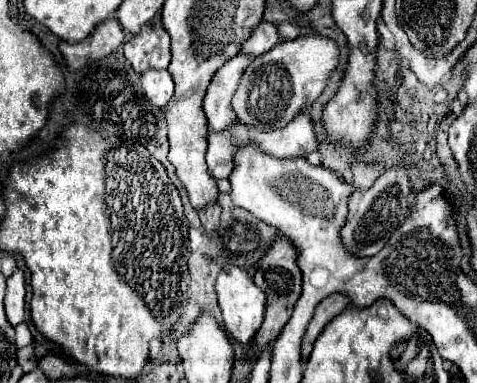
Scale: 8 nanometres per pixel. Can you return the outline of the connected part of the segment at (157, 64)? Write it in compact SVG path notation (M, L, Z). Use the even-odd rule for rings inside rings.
M145 24L139 34L125 42L123 52L135 72L145 72L149 68L167 68L171 62L169 34L163 30L163 26Z

